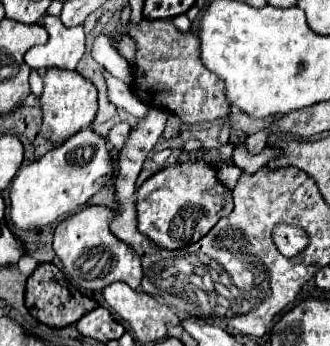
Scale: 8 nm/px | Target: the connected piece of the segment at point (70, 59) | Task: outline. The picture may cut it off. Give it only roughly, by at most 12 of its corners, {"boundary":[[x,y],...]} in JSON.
{"boundary":[[45,16],[49,42],[31,48],[25,64],[75,70],[85,52],[83,26],[63,28]]}

